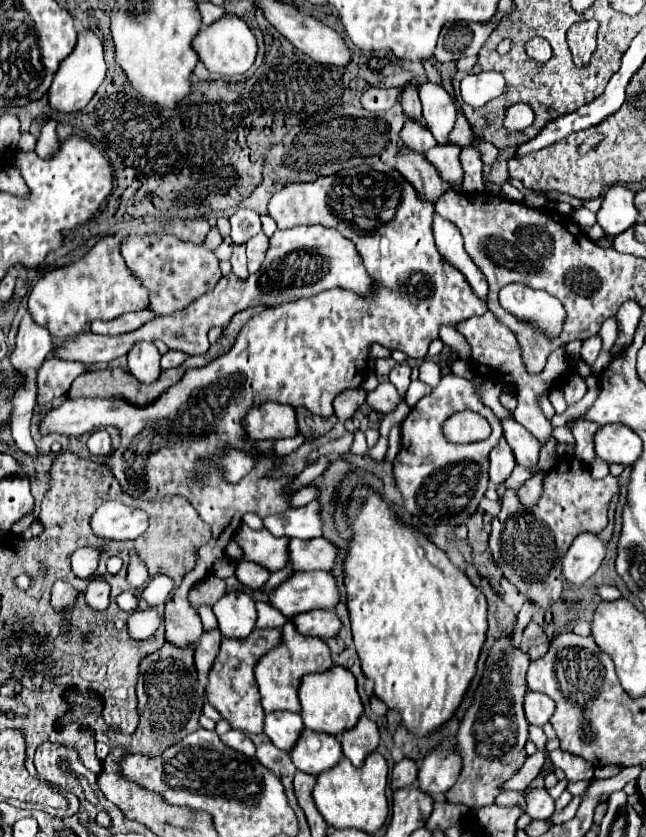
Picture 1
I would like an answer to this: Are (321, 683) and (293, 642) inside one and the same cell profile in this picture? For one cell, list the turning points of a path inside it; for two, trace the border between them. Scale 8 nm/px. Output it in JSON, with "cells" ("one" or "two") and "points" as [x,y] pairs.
{"cells":"two","points":[[301,714],[302,705],[299,699],[299,689],[302,678],[308,674],[326,673],[335,665]]}

